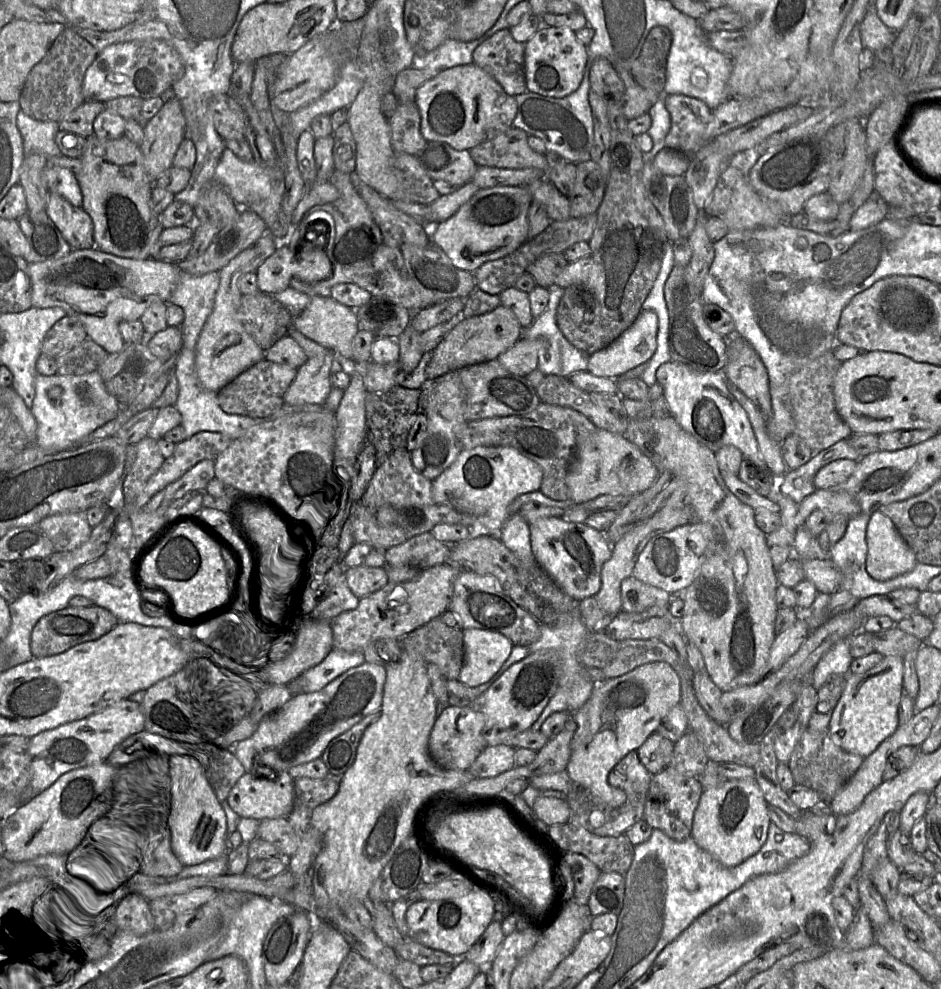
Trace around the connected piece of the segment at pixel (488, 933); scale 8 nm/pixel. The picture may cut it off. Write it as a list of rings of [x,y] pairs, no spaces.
[[[494,919],[464,958],[488,972],[504,940],[502,923]]]

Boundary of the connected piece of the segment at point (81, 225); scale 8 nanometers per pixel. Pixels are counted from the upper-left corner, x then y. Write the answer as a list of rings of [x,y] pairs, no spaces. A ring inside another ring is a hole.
[[[49,192],[46,212],[73,250],[94,248],[93,221],[90,215],[82,207],[73,206],[60,195]]]

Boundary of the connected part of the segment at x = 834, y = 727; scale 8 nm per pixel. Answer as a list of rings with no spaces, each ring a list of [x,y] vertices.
[[[887,656],[874,668],[861,674],[846,675],[845,685],[835,706],[829,725],[832,740],[842,749],[867,757],[900,727],[898,711],[903,694],[904,659],[900,656]]]

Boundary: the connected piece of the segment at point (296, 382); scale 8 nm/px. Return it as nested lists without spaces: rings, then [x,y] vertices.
[[[334,356],[308,358],[284,395],[287,406],[323,405],[331,392],[330,367]]]

